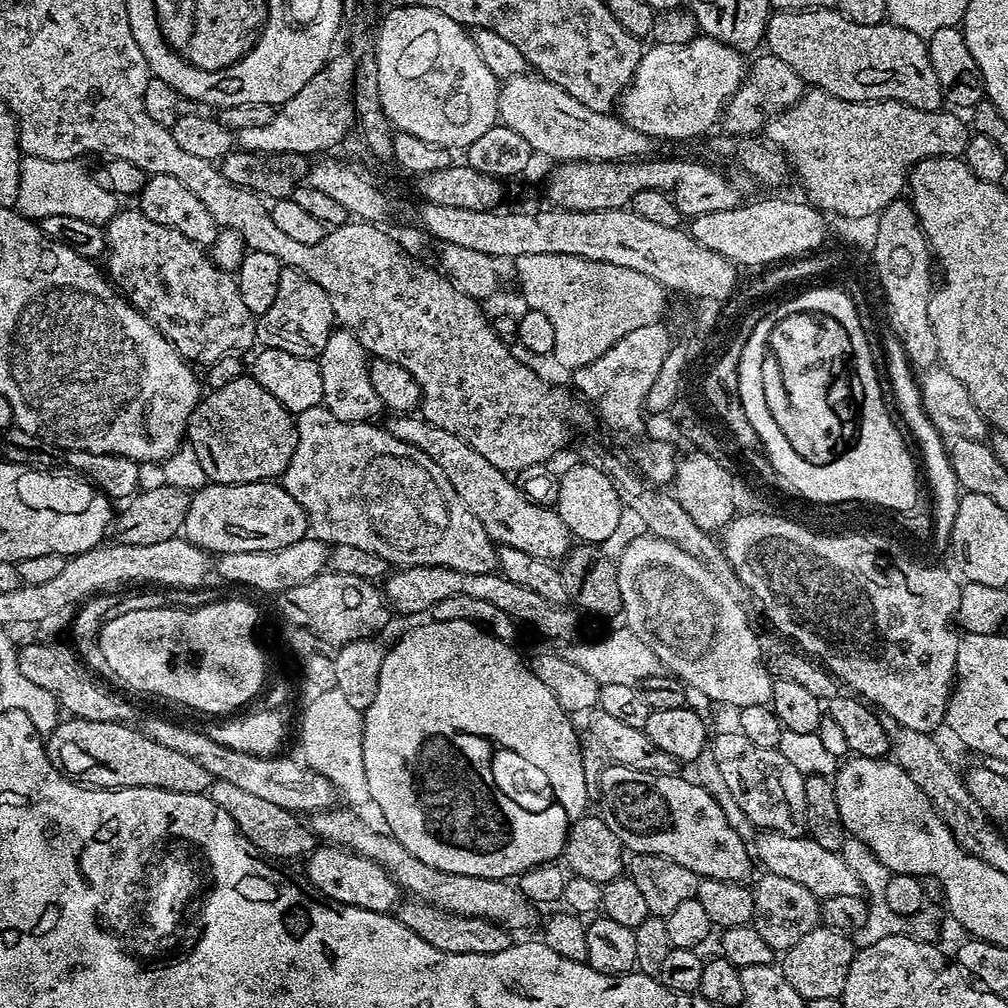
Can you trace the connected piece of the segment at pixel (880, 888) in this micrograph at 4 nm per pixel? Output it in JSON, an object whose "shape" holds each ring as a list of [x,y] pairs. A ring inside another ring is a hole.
{"shape":[[[848,838],[844,841],[842,855],[847,866],[854,870],[854,874],[861,880],[861,886],[866,893],[868,903],[867,918],[860,929],[853,931],[852,940],[857,947],[864,947],[866,945],[873,945],[881,938],[892,936],[913,935],[916,940],[926,941],[928,943],[935,943],[938,938],[940,930],[940,916],[931,910],[925,908],[920,911],[918,915],[902,916],[894,913],[894,910],[887,906],[884,898],[884,891],[886,890],[886,882],[889,878],[889,870],[886,866],[882,866],[882,862],[878,862],[878,858],[868,849],[861,840],[855,838]]]}

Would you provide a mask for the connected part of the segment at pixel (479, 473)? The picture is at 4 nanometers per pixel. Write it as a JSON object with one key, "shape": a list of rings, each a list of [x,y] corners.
{"shape":[[[396,414],[386,424],[394,438],[422,450],[438,466],[442,466],[442,474],[458,490],[458,498],[466,502],[468,509],[482,522],[486,534],[497,545],[514,550],[526,550],[526,554],[534,554],[534,558],[563,561],[574,547],[571,530],[562,522],[555,508],[543,508],[530,502],[520,492],[509,473],[498,470],[498,466],[490,466],[478,450],[474,450],[462,438],[450,434],[450,430],[442,430],[430,422],[426,422],[416,414]]]}

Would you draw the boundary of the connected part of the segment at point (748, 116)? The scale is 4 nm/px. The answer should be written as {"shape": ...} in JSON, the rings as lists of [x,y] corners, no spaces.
{"shape":[[[771,54],[757,55],[756,65],[747,69],[743,84],[740,89],[733,94],[727,104],[724,105],[722,117],[723,131],[730,136],[750,136],[759,133],[762,126],[767,125],[768,121],[774,116],[797,104],[804,97],[806,85],[804,79],[782,58]]]}

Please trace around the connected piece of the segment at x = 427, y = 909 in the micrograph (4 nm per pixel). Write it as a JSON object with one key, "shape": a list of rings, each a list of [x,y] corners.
{"shape":[[[401,899],[394,909],[394,915],[398,922],[402,922],[402,926],[414,930],[422,942],[430,942],[430,946],[450,954],[498,954],[498,950],[506,950],[514,942],[513,933],[502,924],[477,916],[454,914],[425,900]]]}

